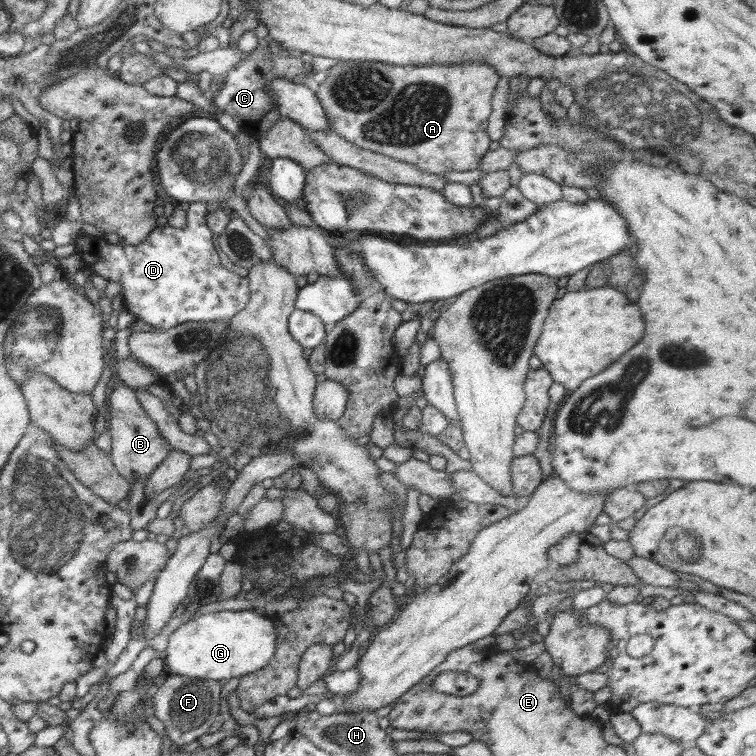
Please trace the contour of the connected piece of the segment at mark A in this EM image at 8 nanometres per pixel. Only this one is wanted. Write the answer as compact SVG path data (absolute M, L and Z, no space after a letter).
M338 60L338 63L326 71L326 79L322 80L322 84L318 86L316 96L320 100L320 104L326 117L330 121L330 130L339 134L348 142L359 146L360 148L370 150L398 160L402 163L407 163L416 166L421 172L429 174L444 174L445 172L457 171L466 172L473 171L479 168L482 157L488 152L490 146L490 137L486 133L488 128L488 118L492 112L492 98L498 86L499 74L488 64L482 62L460 62L460 64L426 64L414 66L394 66L394 64L382 64L382 62L366 62L366 60Z

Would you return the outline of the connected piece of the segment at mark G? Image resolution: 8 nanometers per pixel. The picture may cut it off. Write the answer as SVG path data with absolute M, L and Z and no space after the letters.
M258 610L206 613L182 624L168 636L163 660L170 673L201 680L229 680L260 671L275 652L276 628Z

